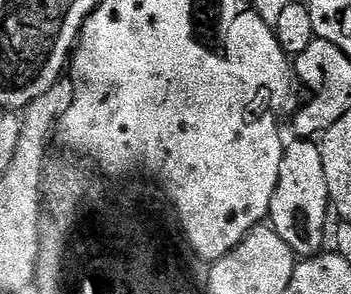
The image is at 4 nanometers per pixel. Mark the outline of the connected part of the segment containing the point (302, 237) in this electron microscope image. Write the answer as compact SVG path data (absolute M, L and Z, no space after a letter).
M293 138L286 143L280 180L269 211L270 225L287 242L296 257L310 259L326 249L325 226L331 217L331 205L321 150L314 141Z

